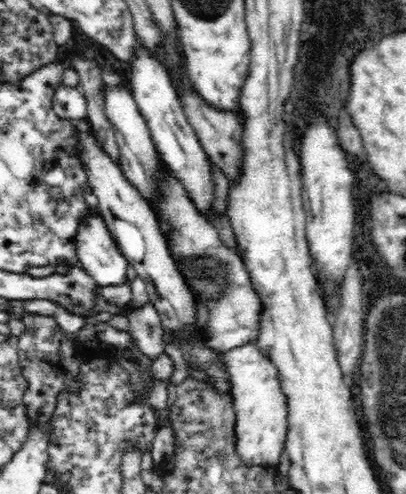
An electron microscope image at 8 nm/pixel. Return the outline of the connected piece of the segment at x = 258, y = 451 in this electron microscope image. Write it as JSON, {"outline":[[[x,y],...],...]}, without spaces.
{"outline":[[[256,342],[245,343],[222,354],[231,378],[231,397],[235,410],[236,450],[244,465],[260,464],[279,467],[284,457],[288,432],[287,395],[278,380],[278,369],[270,358],[262,354]]]}

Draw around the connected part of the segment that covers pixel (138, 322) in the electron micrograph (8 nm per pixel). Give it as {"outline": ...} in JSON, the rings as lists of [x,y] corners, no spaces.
{"outline":[[[146,303],[140,308],[134,307],[127,318],[130,324],[128,332],[136,340],[140,351],[151,359],[165,352],[162,340],[165,329],[152,303]]]}

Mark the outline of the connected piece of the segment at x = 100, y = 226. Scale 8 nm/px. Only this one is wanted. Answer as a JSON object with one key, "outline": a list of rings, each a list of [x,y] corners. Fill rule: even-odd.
{"outline":[[[96,208],[78,233],[78,266],[103,286],[126,284],[128,259],[116,245]]]}

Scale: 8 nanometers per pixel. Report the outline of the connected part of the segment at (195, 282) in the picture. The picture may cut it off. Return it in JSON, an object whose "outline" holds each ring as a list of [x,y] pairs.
{"outline":[[[172,251],[172,255],[176,259],[177,270],[201,304],[219,300],[231,286],[227,279],[227,264],[218,256],[180,256],[175,255],[175,251]]]}

